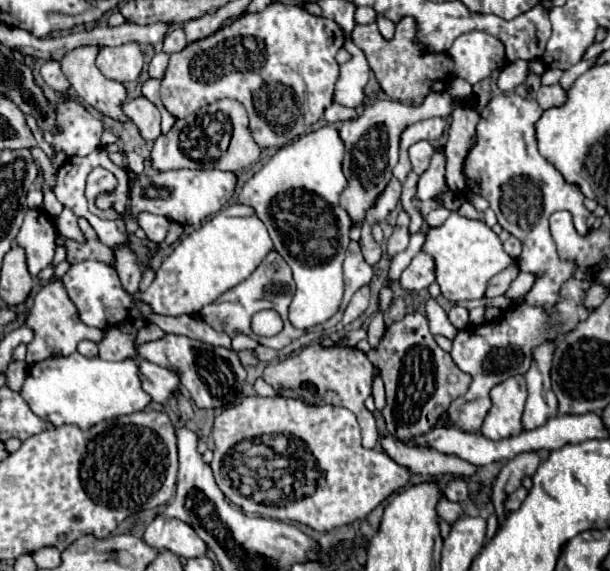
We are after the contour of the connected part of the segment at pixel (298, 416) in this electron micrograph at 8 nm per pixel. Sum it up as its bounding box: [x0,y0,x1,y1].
[214,397,410,531]

